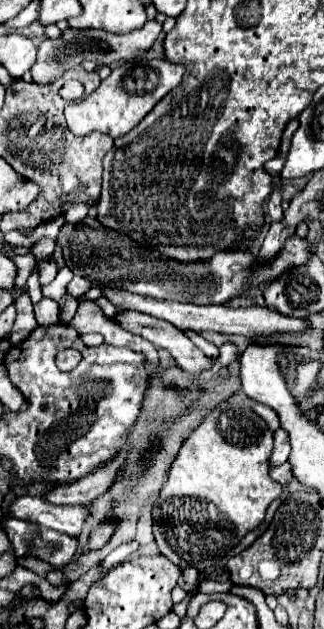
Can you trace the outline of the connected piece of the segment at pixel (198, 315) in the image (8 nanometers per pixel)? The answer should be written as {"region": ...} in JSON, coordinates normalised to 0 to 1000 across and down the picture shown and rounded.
{"region":[[[327,458],[321,471],[364,486],[370,493],[420,493],[420,496],[444,496],[481,506],[500,506],[525,515],[537,515],[556,525],[599,525],[599,528],[623,528],[623,525],[660,525],[660,528],[685,528],[685,531],[753,531],[753,534],[784,534],[784,531],[840,531],[840,528],[932,528],[951,521],[944,509],[920,509],[920,506],[895,506],[877,499],[858,499],[858,493],[833,493],[833,490],[802,490],[802,486],[772,486],[772,490],[698,490],[698,486],[599,486],[599,483],[562,483],[562,480],[537,480],[537,477],[481,477],[481,474],[451,474],[451,471],[426,471],[426,467],[401,467],[389,461],[352,461],[352,458]]]}

